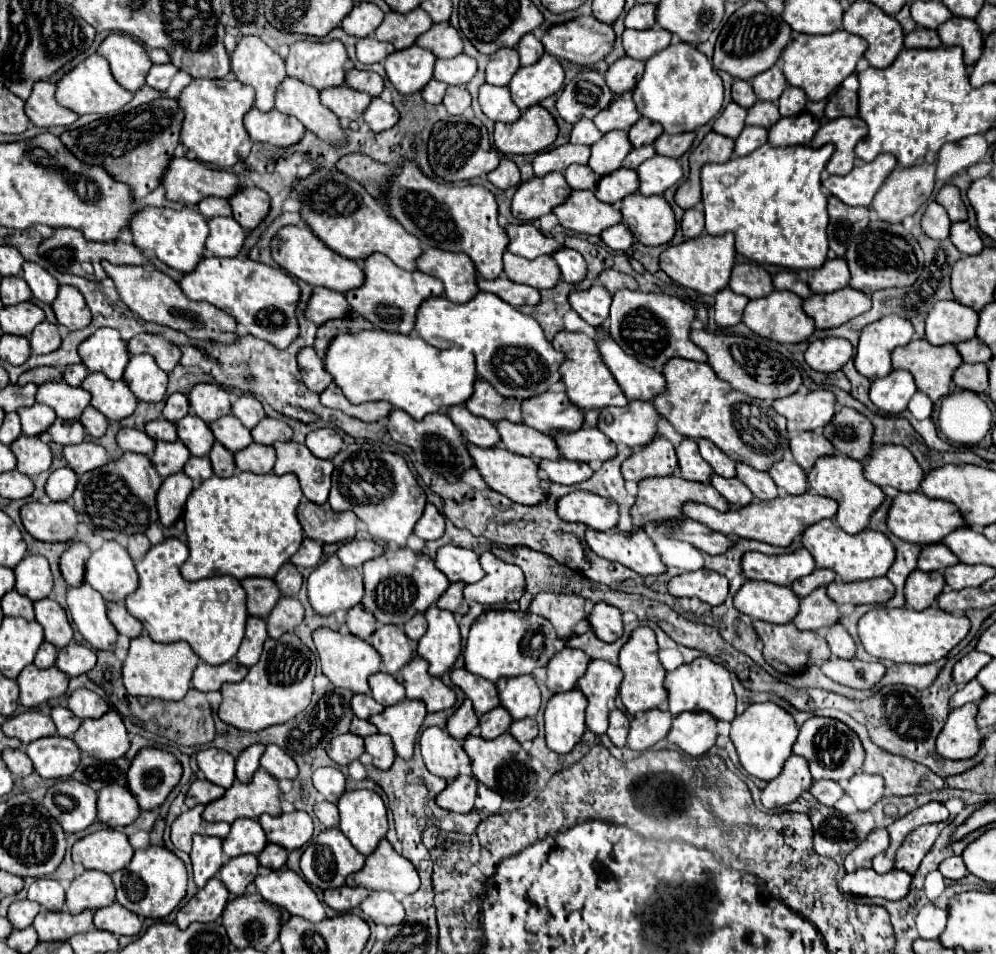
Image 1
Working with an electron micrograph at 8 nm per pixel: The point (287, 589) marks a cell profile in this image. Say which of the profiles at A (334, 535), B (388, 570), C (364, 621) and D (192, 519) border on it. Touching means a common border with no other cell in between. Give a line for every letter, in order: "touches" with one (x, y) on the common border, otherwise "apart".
A: apart
B: apart
C: apart
D: touches (280, 568)

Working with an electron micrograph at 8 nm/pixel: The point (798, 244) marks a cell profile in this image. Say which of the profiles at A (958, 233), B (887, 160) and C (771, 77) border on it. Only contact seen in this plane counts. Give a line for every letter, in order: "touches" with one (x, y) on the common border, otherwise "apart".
A: apart
B: touches (823, 188)
C: apart

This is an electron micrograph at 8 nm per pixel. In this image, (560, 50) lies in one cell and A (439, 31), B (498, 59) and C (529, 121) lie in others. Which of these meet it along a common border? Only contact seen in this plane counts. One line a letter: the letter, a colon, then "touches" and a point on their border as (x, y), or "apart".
A: apart
B: apart
C: apart

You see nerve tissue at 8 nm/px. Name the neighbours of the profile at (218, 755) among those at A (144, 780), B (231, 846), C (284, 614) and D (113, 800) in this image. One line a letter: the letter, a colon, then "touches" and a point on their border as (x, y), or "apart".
A: apart
B: apart
C: apart
D: apart

